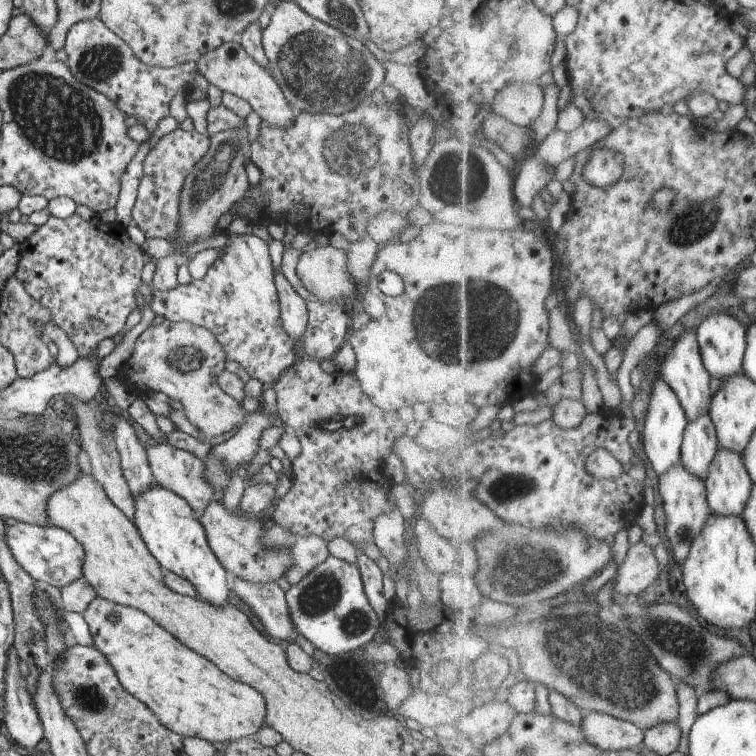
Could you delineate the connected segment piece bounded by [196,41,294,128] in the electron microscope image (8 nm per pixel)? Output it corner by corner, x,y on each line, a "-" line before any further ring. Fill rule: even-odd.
229,41
203,53
197,59
196,66
197,71
209,84
213,84
222,93
231,93
233,96
245,100
260,120
267,122
271,128
289,128
294,116
291,114
289,106
287,106
282,90
277,86
272,75
261,68
243,50
240,42

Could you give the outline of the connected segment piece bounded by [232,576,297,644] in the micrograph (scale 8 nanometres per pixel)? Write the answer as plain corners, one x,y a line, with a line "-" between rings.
233,578
233,594
255,614
261,622
260,630
267,636
279,638
282,644
293,641
297,632
287,614
285,593
273,582
251,584
241,578

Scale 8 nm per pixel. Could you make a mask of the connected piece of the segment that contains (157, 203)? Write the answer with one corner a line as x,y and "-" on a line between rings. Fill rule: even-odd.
195,129
175,130
163,135
150,148
143,159
141,180
137,186
135,204
131,208
134,224
143,232
145,238
159,238
171,242
171,238
179,236
179,192
183,188
185,176
203,158
209,148
208,134
199,134

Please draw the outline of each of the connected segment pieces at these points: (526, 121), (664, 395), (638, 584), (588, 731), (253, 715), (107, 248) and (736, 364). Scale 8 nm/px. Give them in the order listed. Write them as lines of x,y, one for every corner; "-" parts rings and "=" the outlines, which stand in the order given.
537,82
511,84
496,96
492,111
504,121
527,128
539,118
545,104
546,92
=
662,377
653,382
653,389
649,393
649,405
646,414
646,428
642,433
641,445
648,460
652,464
656,474
663,476
665,472
671,471
675,464
682,460
683,432
686,431
687,414
679,400
678,393
=
643,541
631,545
624,561
616,574
614,592
623,592
623,595
640,595
646,591
653,582
665,574
661,564
653,554
653,546
=
585,713
580,726
591,744
607,751
637,749
644,744
644,729
610,713
=
95,597
82,612
93,646
111,664
121,686
142,702
167,730
214,742
255,736
263,728
265,700
251,686
223,674
140,610
=
76,213
64,219
58,219
57,217
49,215
45,224
38,226
30,237
19,243
19,262
17,262
17,270
15,270
14,277
21,283
23,290
35,302
39,301
39,304
48,311
48,314
51,315
51,324
55,324
59,330
63,330
67,338
71,340
71,344
75,346
77,354
87,358
87,356
93,356
97,344
103,338
113,338
117,333
123,333
124,329
127,328
125,326
125,320
139,304
140,296
143,294
143,283
141,282
140,274
147,260
148,258
143,250
125,236
125,227
122,227
119,223
103,223
99,221
99,218
95,214
89,220
81,219
=
727,312
713,313
698,326
698,340
703,360
717,383
744,372
749,347
749,328

